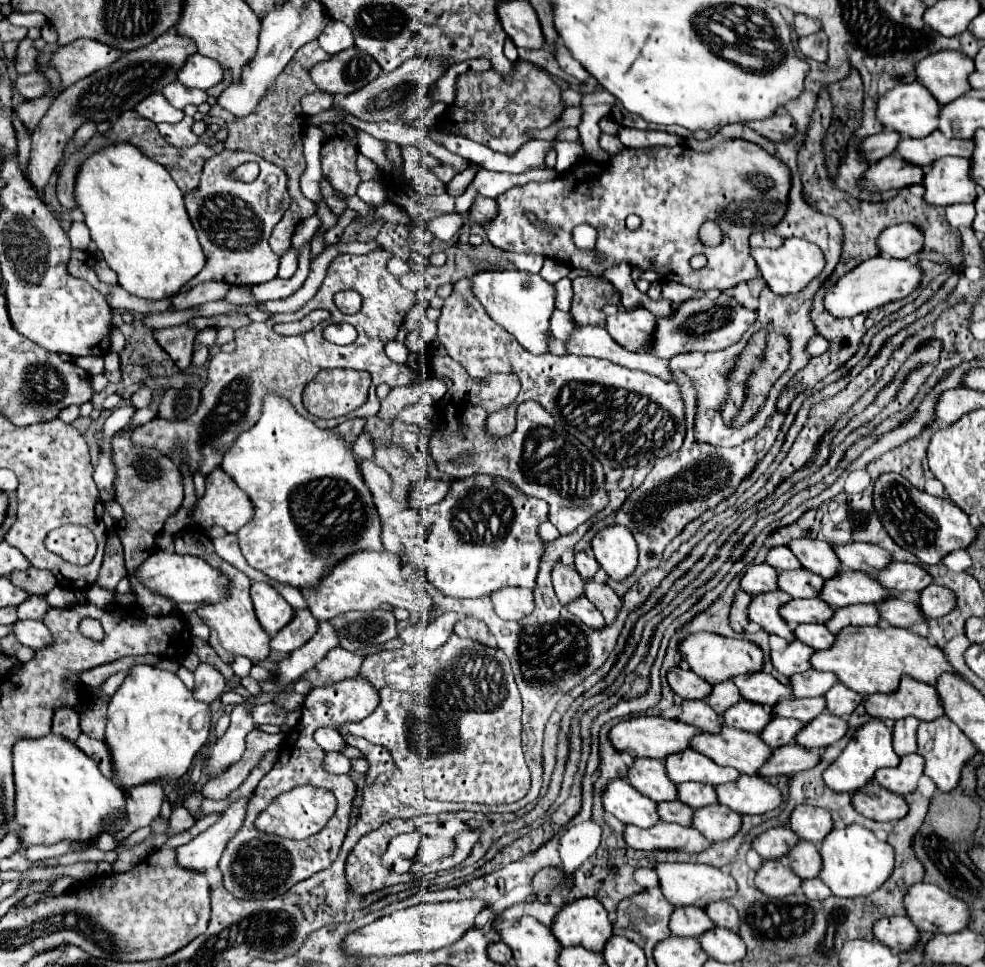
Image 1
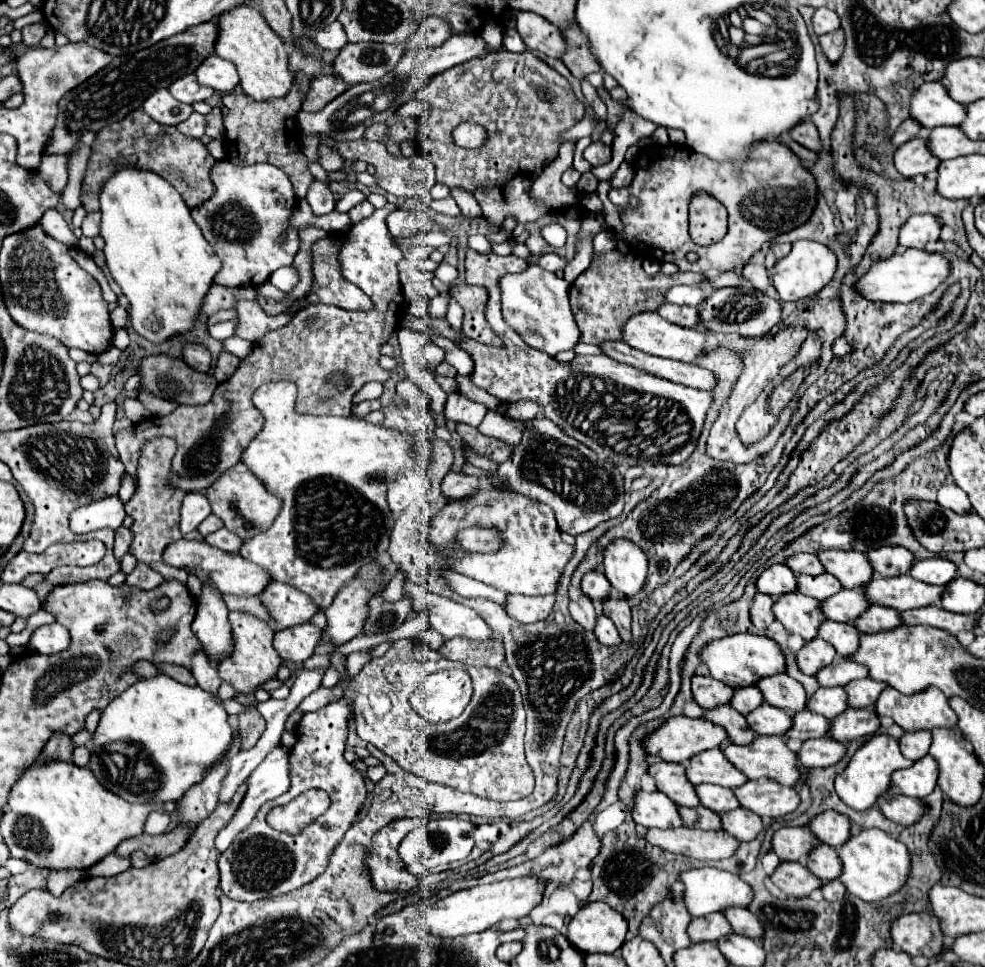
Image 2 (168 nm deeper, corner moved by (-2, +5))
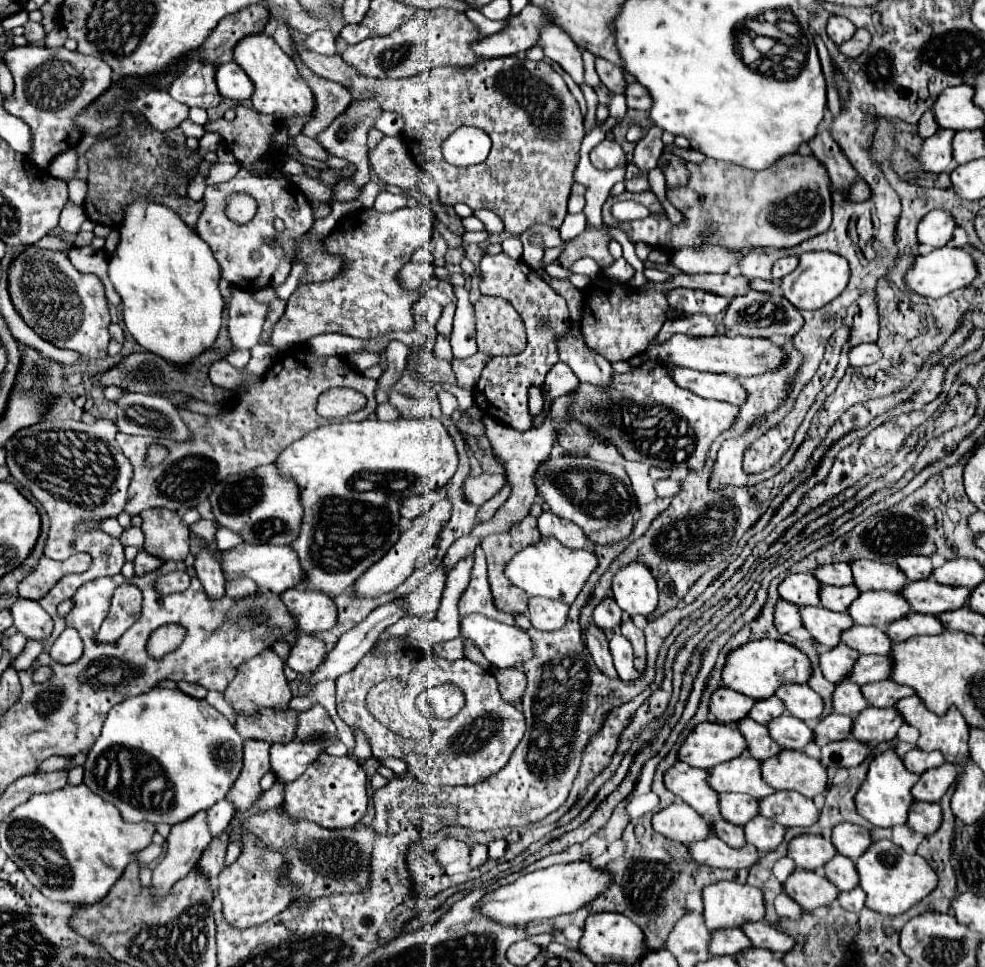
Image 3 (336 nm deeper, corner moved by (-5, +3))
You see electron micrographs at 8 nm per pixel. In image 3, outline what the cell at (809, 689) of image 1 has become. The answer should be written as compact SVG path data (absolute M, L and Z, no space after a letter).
M860 655L856 667L846 675L846 681L864 685L872 681L884 681L890 677L890 657L886 655Z

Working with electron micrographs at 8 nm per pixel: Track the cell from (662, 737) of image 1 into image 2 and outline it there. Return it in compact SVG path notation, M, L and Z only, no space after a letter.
M671 717L659 727L651 737L647 737L645 747L651 755L661 757L665 761L675 761L675 763L689 763L693 755L707 751L707 749L719 749L729 741L727 731L721 725L711 723L709 719L691 719L691 717Z

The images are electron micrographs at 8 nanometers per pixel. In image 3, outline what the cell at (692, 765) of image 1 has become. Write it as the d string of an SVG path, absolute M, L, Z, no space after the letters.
M736 757L712 767L712 771L708 771L708 785L714 791L738 791L756 799L774 793L774 789L762 781L760 763L752 757Z

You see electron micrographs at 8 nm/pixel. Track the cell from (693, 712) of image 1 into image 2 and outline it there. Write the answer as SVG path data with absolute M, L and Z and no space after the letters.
M721 705L717 709L709 709L705 711L705 717L713 723L719 723L727 733L729 733L729 741L735 745L751 745L753 739L757 737L757 733L753 733L747 725L747 719L737 713L735 709L731 709L731 705Z

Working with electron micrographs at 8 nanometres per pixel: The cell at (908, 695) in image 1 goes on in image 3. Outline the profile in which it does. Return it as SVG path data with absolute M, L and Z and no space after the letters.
M912 695L912 697L900 699L900 703L896 703L896 709L900 711L900 715L904 717L904 721L908 725L912 725L920 731L918 749L922 749L922 751L940 749L948 763L962 763L968 757L968 723L960 715L960 711L956 711L956 707L952 707L952 711L948 711L948 715L934 715L932 711L928 711L924 707L924 703L916 695Z

